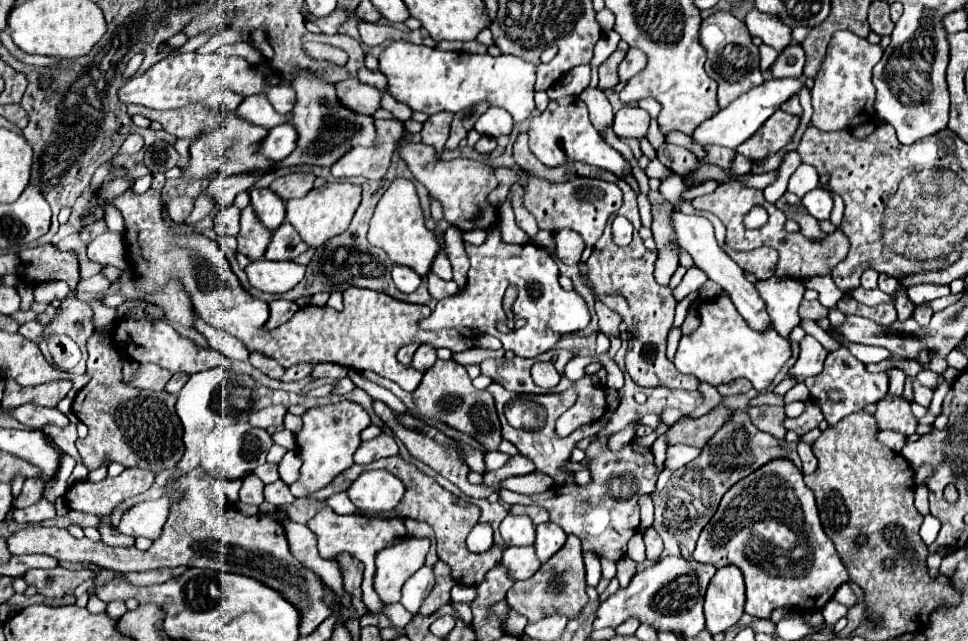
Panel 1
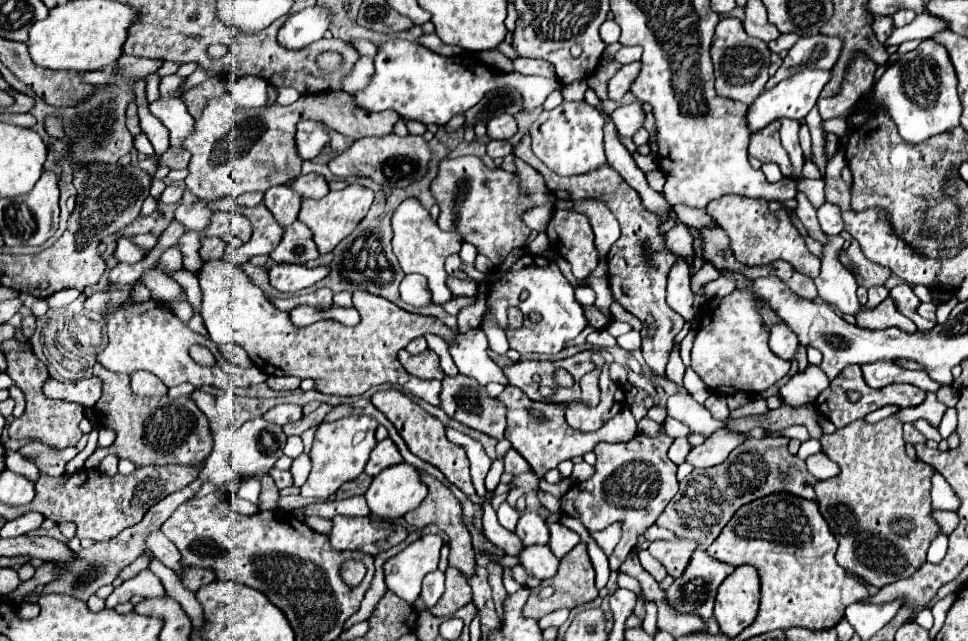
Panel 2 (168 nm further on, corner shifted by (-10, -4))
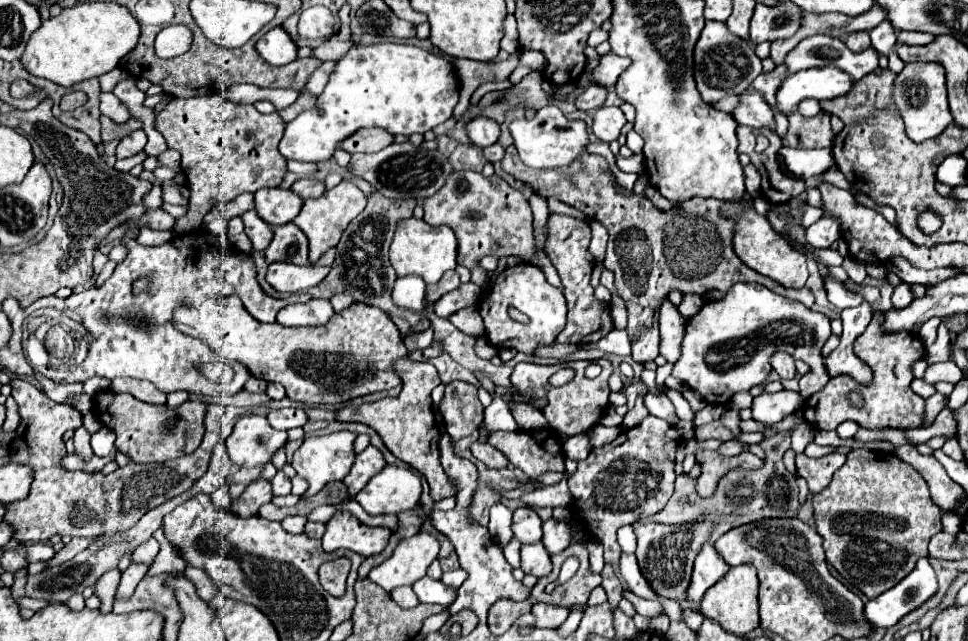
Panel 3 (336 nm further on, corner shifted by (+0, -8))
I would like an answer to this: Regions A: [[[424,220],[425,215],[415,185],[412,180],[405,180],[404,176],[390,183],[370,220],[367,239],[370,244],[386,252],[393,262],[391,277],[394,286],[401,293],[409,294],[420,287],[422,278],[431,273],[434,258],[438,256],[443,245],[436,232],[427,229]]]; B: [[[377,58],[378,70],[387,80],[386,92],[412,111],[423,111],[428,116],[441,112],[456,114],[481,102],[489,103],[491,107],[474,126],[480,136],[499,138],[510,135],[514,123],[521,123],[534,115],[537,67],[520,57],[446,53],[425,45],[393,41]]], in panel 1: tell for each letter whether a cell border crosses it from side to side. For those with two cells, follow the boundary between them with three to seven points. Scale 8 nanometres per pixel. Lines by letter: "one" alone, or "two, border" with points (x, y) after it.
A: two, border (393, 264), (409, 266), (421, 278)
B: two, border (491, 106), (503, 108), (514, 122)

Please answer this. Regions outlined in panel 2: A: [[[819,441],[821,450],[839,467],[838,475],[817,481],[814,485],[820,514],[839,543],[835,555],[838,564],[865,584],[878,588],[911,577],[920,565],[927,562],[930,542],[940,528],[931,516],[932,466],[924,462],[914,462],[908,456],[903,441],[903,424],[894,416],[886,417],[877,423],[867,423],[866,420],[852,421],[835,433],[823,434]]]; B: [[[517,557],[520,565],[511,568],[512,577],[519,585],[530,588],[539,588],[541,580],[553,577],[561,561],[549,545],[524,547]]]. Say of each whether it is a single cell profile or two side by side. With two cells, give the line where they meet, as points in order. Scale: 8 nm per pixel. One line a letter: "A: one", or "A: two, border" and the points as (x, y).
A: one
B: two, border (521, 564), (527, 572), (540, 580)

